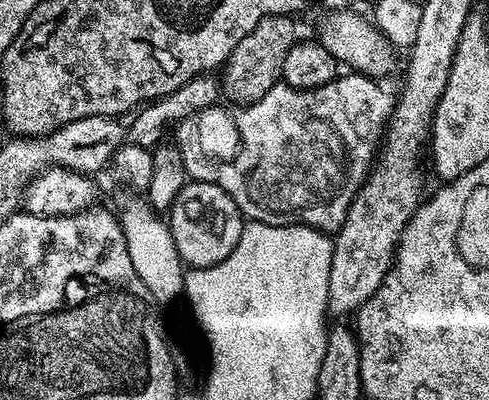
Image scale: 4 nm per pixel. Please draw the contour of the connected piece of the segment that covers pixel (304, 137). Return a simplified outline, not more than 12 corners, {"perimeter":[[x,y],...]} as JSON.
{"perimeter":[[361,74],[274,84],[245,105],[286,132],[260,224],[334,234],[372,171],[396,100]]}

